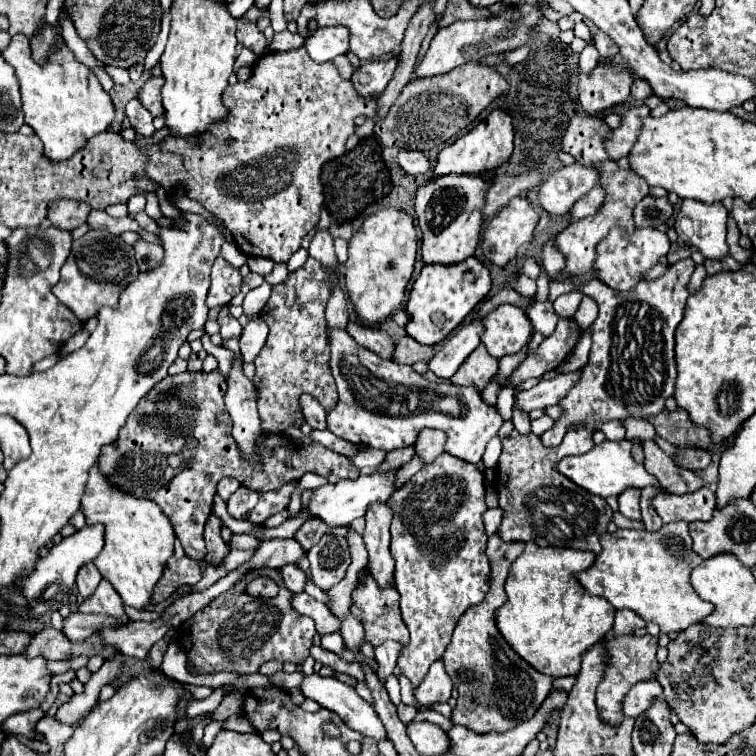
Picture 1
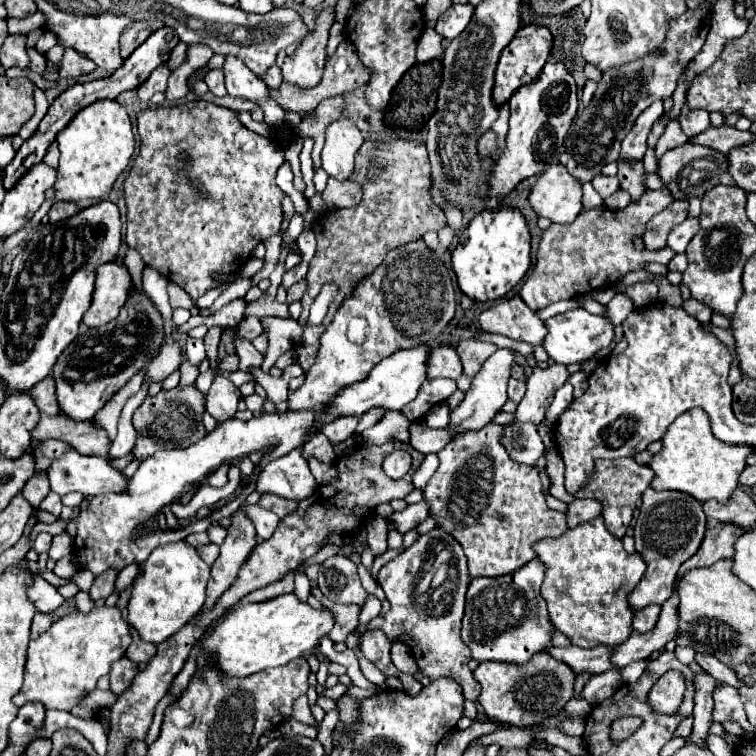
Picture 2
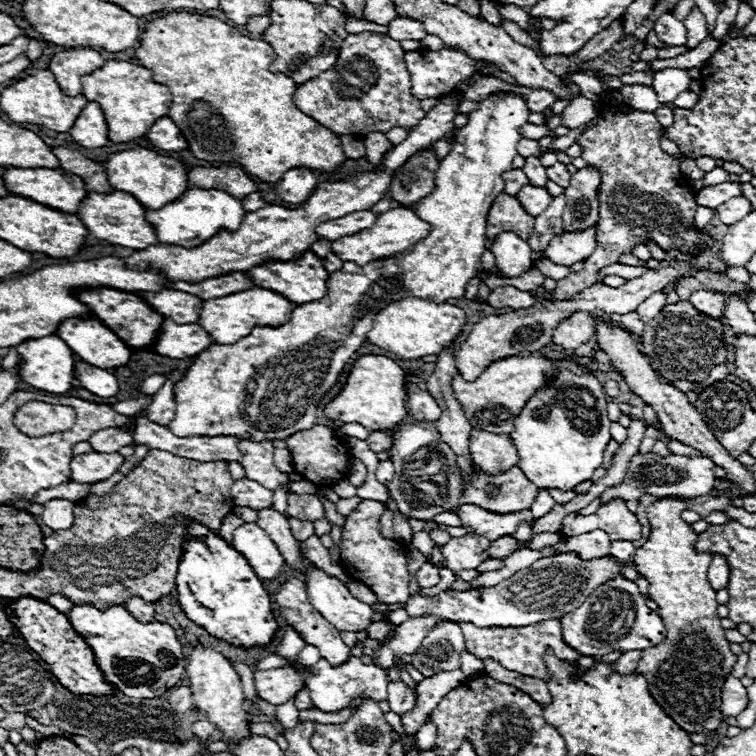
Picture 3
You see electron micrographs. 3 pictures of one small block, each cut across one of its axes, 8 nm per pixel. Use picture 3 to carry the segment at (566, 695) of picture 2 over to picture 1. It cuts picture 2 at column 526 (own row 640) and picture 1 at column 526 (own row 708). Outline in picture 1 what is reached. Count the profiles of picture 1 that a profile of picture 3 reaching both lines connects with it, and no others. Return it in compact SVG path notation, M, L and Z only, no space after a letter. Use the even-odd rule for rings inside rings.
M498 534L488 538L486 556L492 564L488 596L462 614L454 628L452 642L444 652L444 668L460 692L458 704L452 712L452 722L462 724L478 734L506 732L516 724L530 720L552 690L552 678L536 672L520 656L516 656L516 652L502 640L492 618L496 608L506 602L504 580L508 576L510 564L522 554L522 550L524 542L504 544Z

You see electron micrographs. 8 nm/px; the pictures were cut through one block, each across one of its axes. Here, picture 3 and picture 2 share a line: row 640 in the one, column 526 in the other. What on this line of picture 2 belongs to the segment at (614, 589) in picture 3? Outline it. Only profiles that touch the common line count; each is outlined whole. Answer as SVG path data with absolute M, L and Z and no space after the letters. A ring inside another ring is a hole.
M532 560L514 574L472 580L466 594L462 640L470 648L474 660L526 664L536 652L544 652L544 648L550 646L550 630L554 626L548 620L546 602L538 592L542 576L544 564Z

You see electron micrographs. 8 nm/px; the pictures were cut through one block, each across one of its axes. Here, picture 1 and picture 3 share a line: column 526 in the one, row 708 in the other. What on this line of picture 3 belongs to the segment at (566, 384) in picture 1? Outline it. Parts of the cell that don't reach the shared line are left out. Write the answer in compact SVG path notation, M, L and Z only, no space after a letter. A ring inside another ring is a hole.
M388 682L388 704L392 712L402 716L414 708L416 700L412 690L404 682Z

